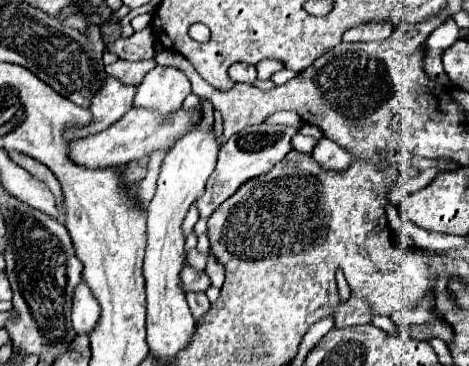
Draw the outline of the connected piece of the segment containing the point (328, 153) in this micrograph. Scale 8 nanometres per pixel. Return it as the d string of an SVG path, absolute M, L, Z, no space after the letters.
M321 138L319 140L319 144L313 150L313 158L327 172L341 172L339 164L345 164L345 166L353 164L353 156L345 148L341 148L337 142L329 140L329 138Z

